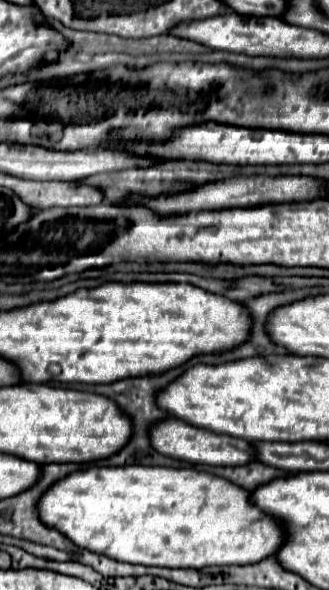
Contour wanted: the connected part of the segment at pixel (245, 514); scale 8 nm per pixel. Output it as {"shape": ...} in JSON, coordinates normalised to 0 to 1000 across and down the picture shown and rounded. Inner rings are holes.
{"shape":[[[325,790],[325,793],[264,793],[246,800],[222,800],[204,810],[191,810],[185,817],[173,817],[167,824],[155,824],[143,831],[143,837],[131,837],[131,844],[119,847],[119,875],[125,881],[155,892],[173,895],[185,905],[198,905],[210,915],[222,915],[234,925],[264,929],[277,936],[295,939],[319,939],[331,946],[350,946],[362,953],[392,953],[392,956],[435,956],[435,959],[495,959],[495,963],[593,963],[611,966],[617,959],[666,959],[666,956],[708,956],[708,959],[745,959],[763,953],[793,953],[799,946],[836,942],[836,932],[848,932],[848,925],[860,925],[860,892],[848,892],[848,878],[824,878],[818,871],[799,871],[799,864],[787,864],[787,858],[775,858],[763,851],[763,834],[635,800],[605,800],[587,793],[495,793],[495,790]]]}

